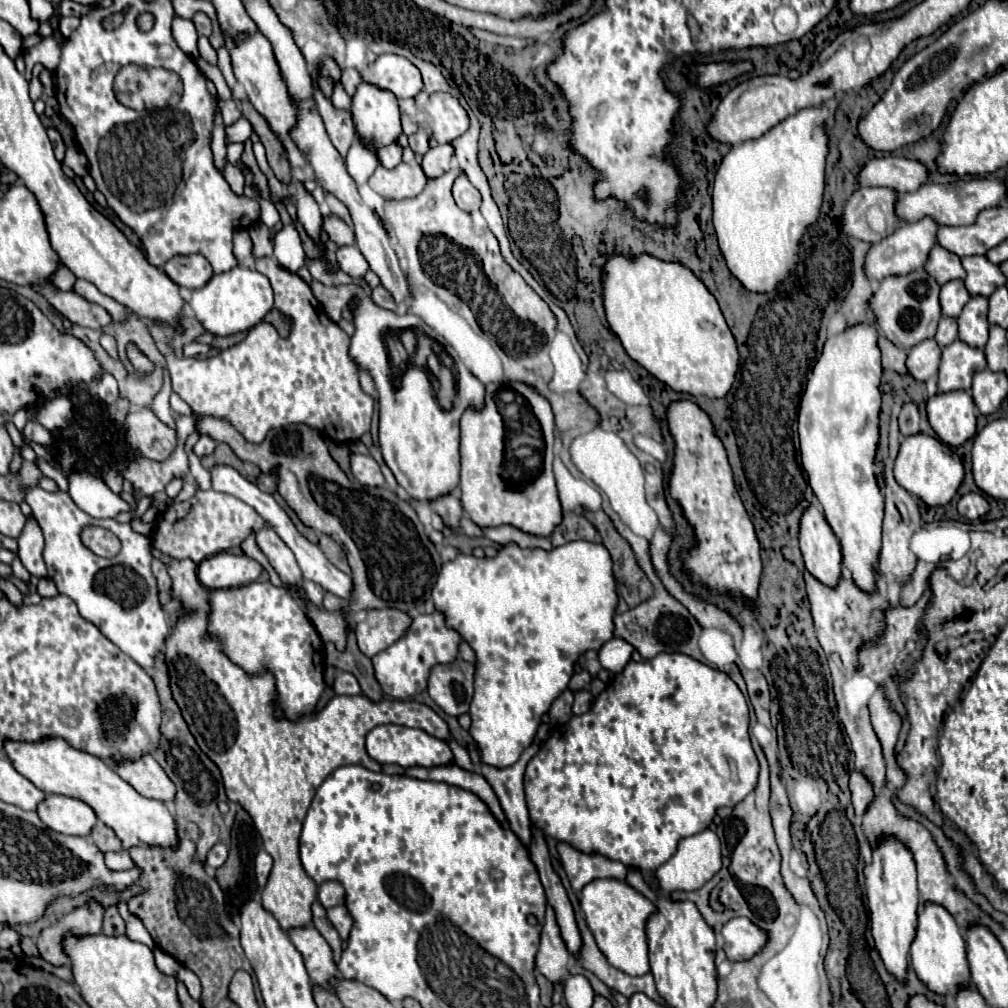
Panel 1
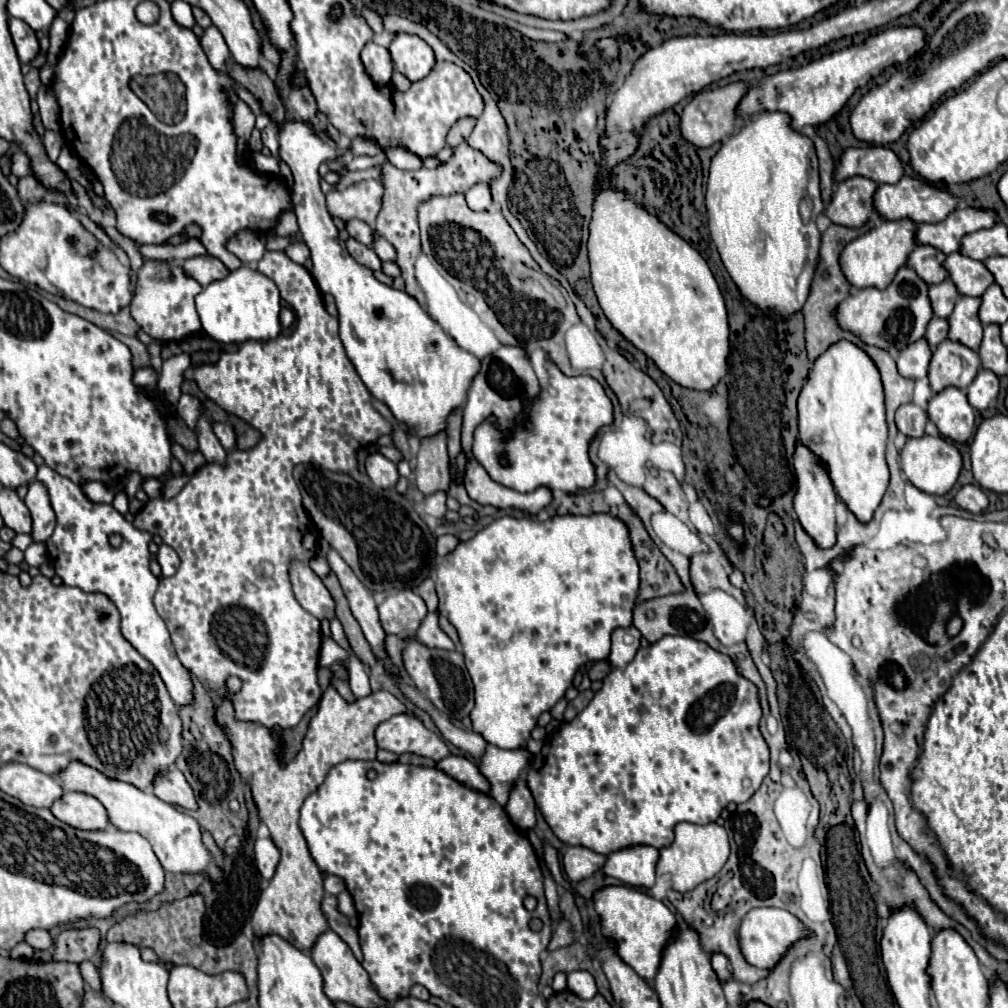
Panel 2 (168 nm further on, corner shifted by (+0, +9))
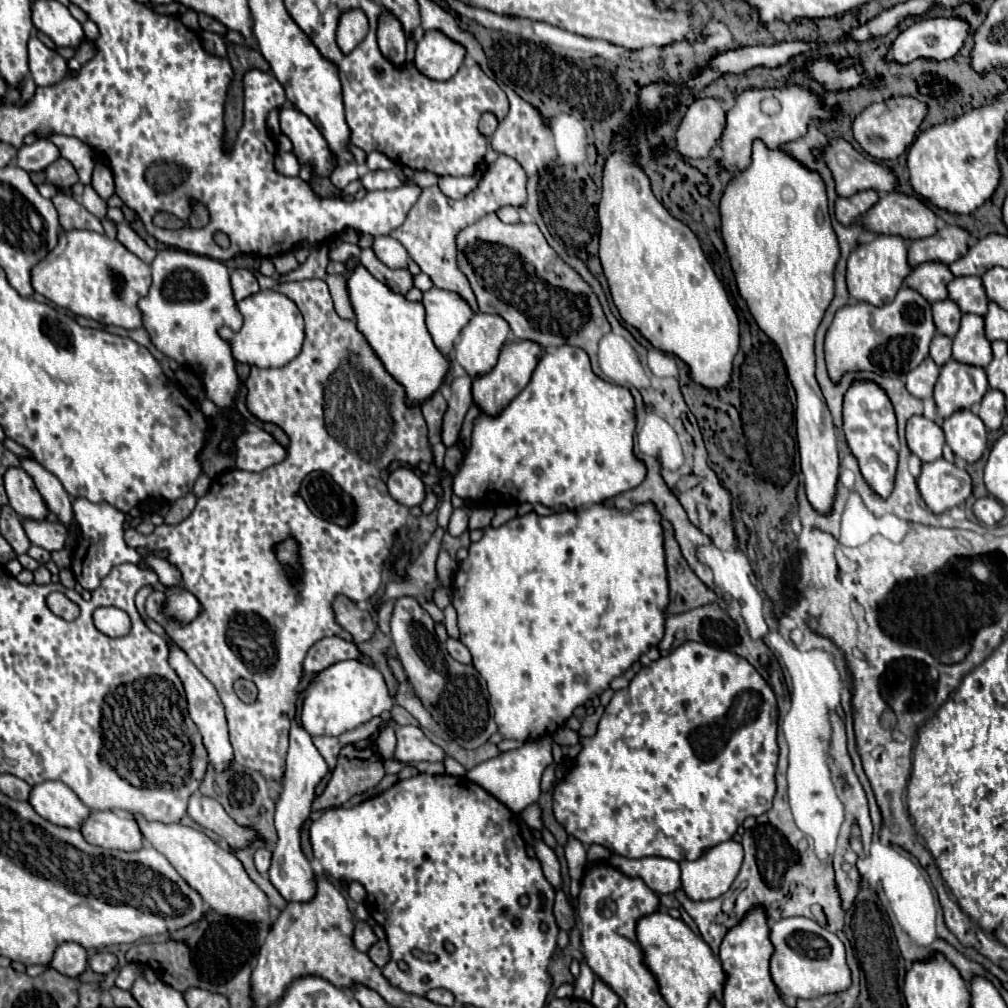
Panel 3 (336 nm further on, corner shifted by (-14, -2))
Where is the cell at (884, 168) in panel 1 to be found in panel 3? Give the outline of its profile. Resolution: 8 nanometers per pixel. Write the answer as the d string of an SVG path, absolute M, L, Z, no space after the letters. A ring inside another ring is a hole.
M844 139L830 141L824 159L834 175L836 191L840 197L850 197L866 189L890 193L898 185L896 173L890 167L866 159Z

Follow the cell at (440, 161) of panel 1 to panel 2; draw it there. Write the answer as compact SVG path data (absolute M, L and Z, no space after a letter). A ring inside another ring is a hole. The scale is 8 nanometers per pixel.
M466 116L466 118L460 118L452 128L450 128L450 132L448 132L448 144L450 146L456 146L456 144L462 144L468 136L470 136L470 132L474 130L474 126L476 126L476 118L470 118L470 116Z

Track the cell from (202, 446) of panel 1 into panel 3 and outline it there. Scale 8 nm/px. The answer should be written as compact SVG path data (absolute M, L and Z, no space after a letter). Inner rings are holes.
M244 431L236 441L236 467L262 471L284 459L286 451L266 431Z

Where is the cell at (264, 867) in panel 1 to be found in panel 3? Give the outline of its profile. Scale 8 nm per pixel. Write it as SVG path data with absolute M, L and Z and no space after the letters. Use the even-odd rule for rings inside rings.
M294 721L290 729L290 747L286 755L286 775L282 781L282 793L276 803L276 831L278 831L278 841L272 849L272 863L268 869L270 883L278 889L278 893L286 901L310 901L316 893L316 877L314 871L304 857L300 849L300 825L308 819L310 815L310 803L314 799L314 789L320 783L320 779L326 775L326 761L320 755L320 751L314 747L312 737L298 727Z

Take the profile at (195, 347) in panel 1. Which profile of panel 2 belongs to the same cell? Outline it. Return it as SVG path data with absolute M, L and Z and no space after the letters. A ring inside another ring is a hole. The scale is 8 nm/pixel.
M180 354L180 356L172 356L168 360L162 362L162 372L160 372L160 380L158 380L158 388L164 394L164 398L170 404L176 404L180 398L180 384L184 380L184 370L190 366L190 356L188 354Z

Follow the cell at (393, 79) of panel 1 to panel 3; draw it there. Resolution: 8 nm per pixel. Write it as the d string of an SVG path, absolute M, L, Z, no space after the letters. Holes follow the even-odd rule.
M426 31L416 45L416 69L434 81L454 77L464 61L464 47L444 37L440 31Z

